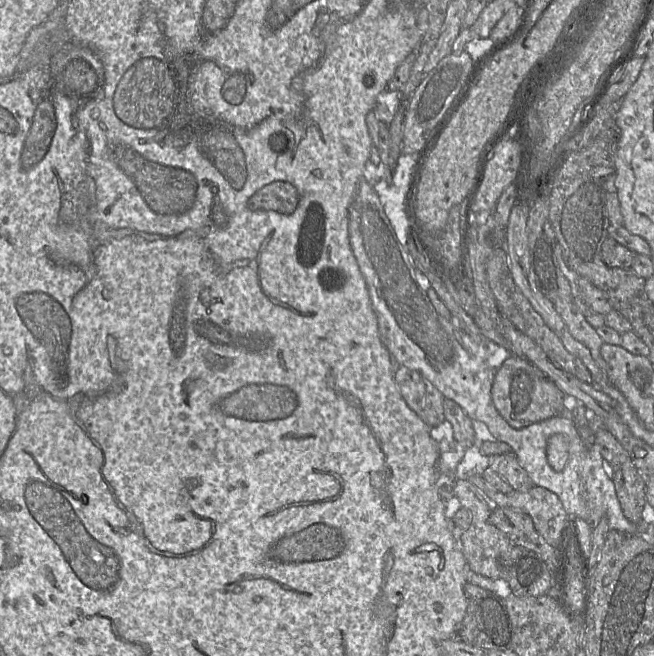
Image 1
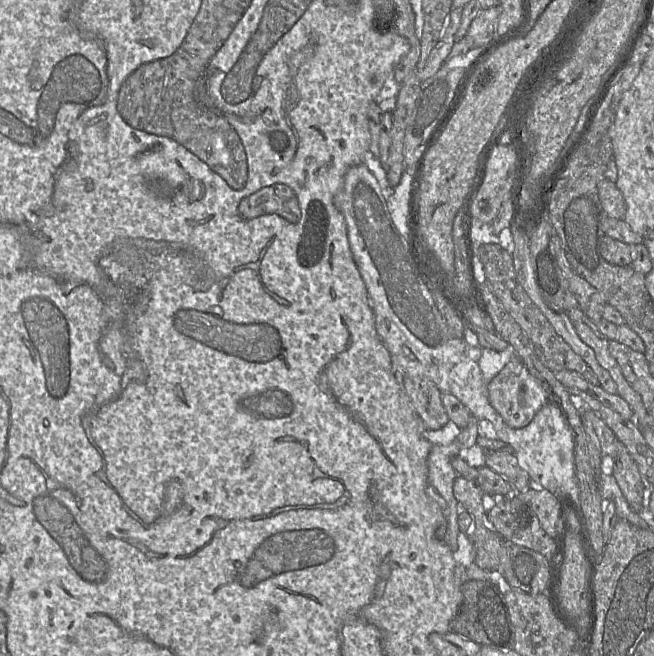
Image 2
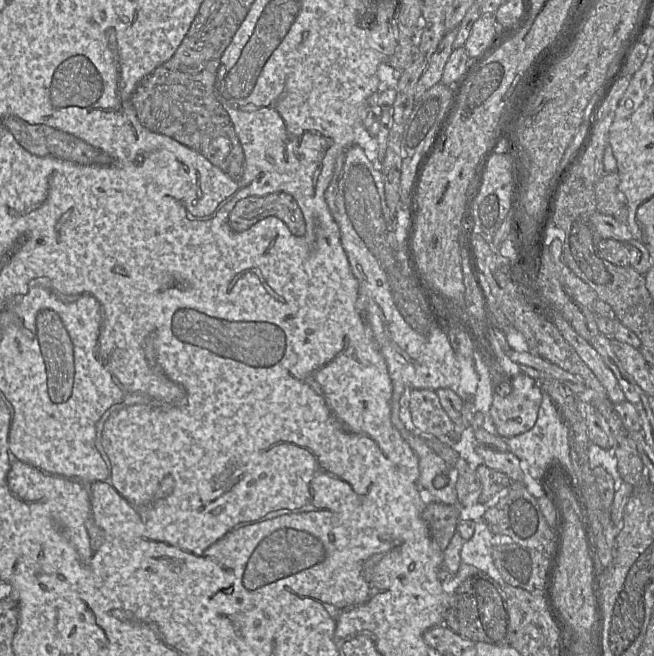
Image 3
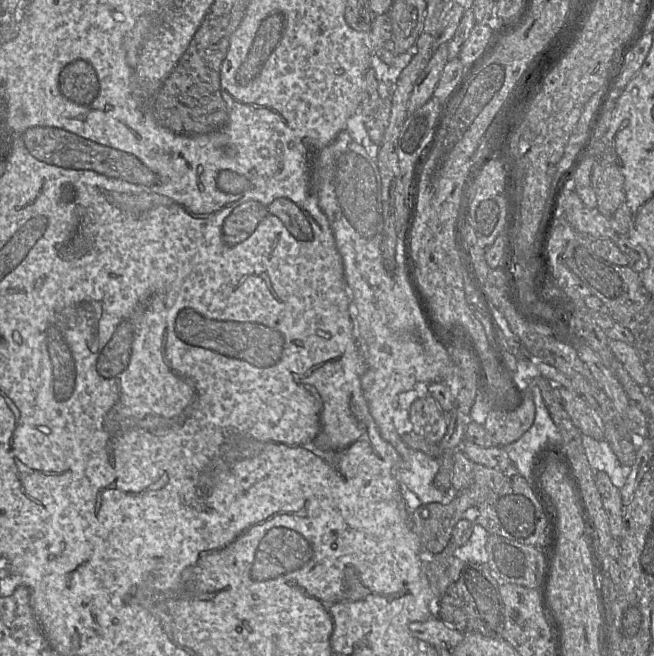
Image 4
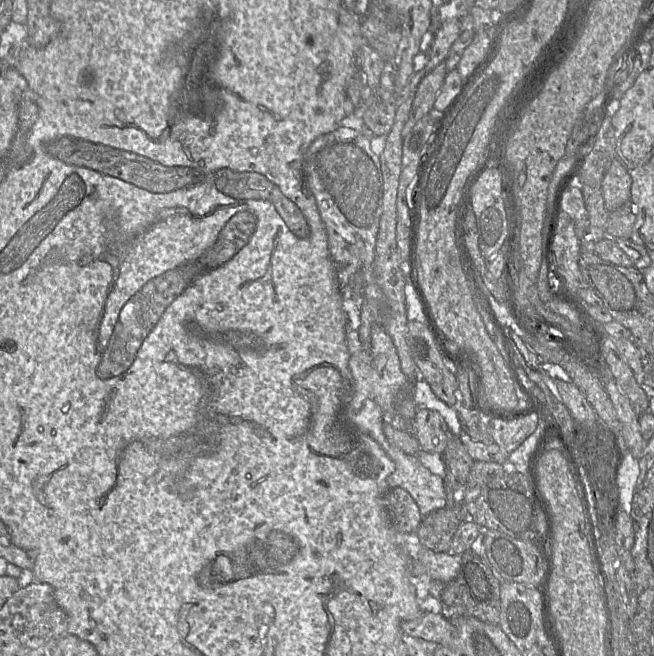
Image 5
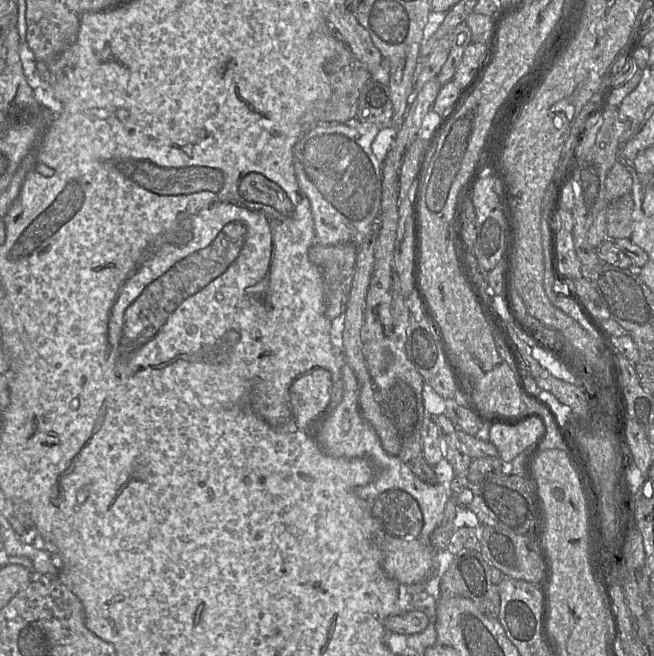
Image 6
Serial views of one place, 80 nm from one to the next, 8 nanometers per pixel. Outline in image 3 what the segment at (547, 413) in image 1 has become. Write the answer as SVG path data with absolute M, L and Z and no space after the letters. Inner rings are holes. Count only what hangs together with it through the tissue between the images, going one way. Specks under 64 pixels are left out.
M521 372L508 382L498 381L493 389L490 416L497 434L510 438L532 429L542 402L538 382Z

